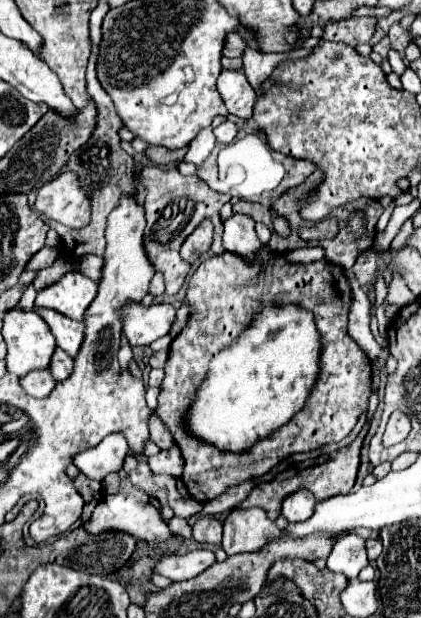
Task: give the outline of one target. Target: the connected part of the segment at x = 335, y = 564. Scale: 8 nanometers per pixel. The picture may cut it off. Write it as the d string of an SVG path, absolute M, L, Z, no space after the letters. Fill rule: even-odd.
M347 535L339 539L327 559L327 567L341 571L347 579L355 579L363 567L367 567L365 539L359 535Z

